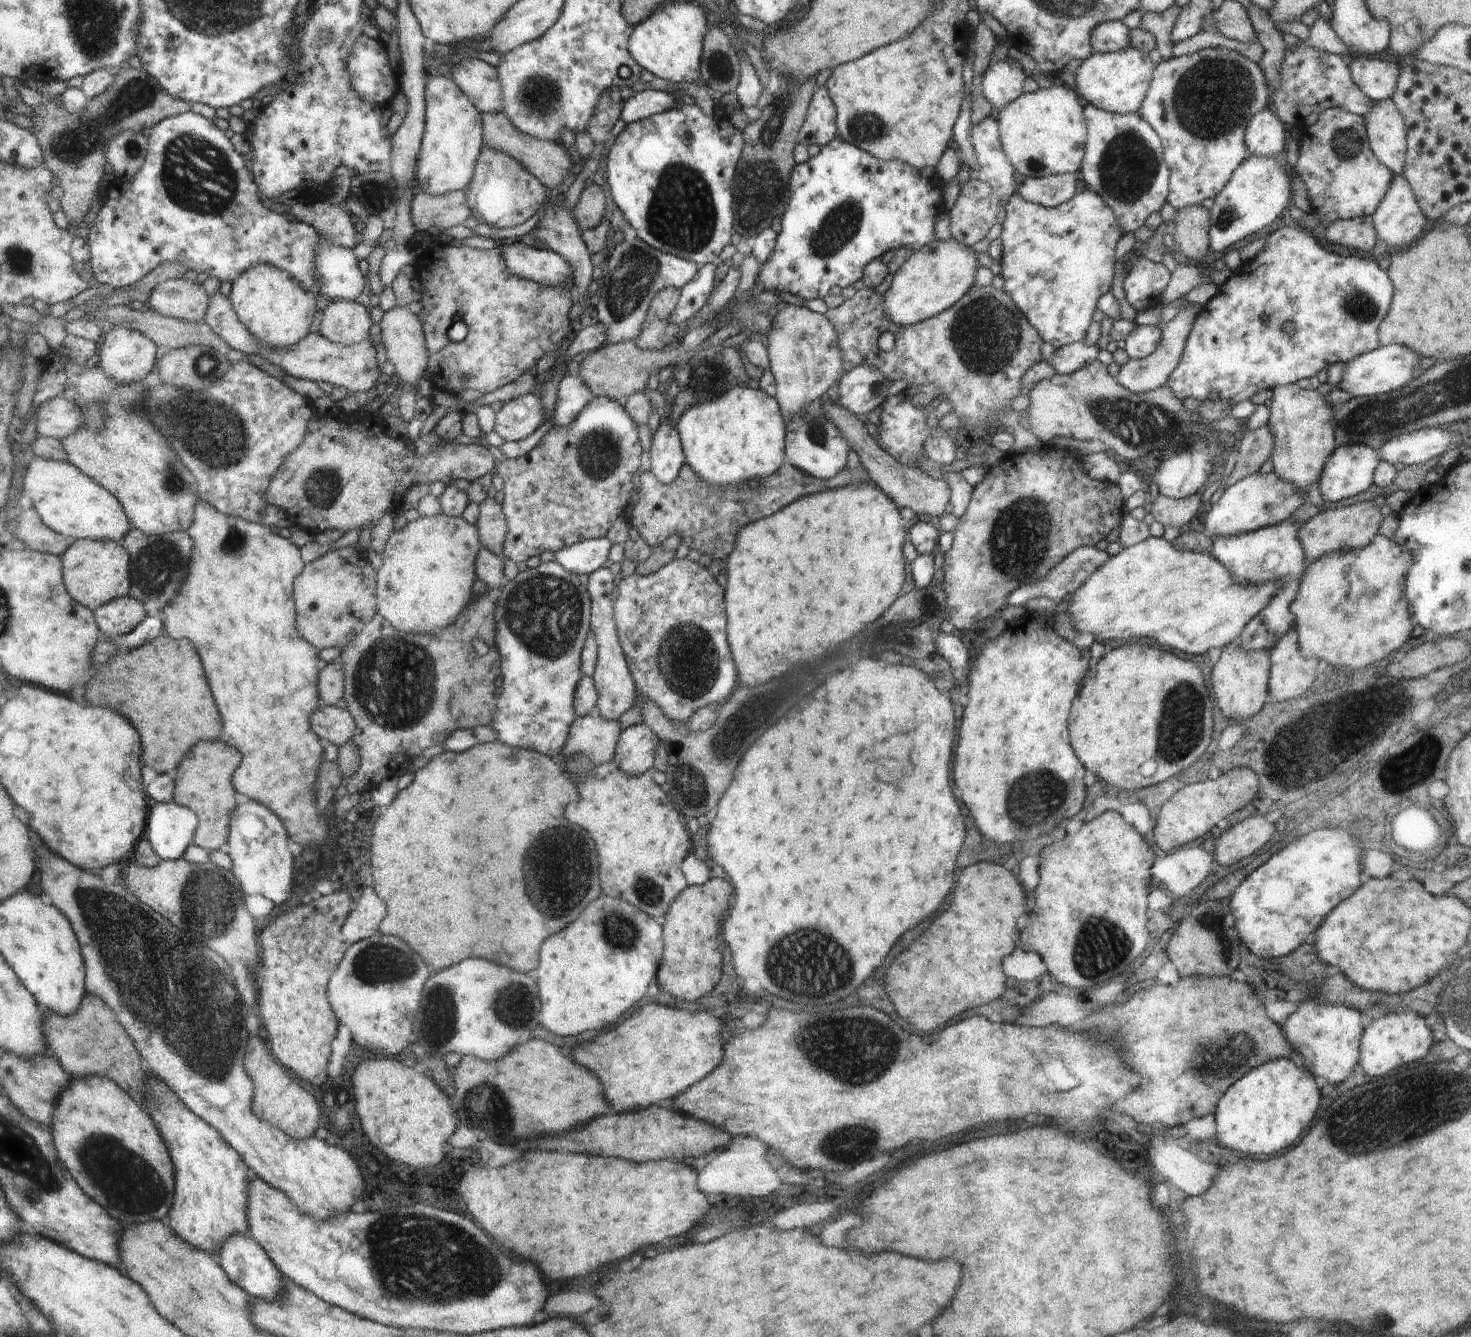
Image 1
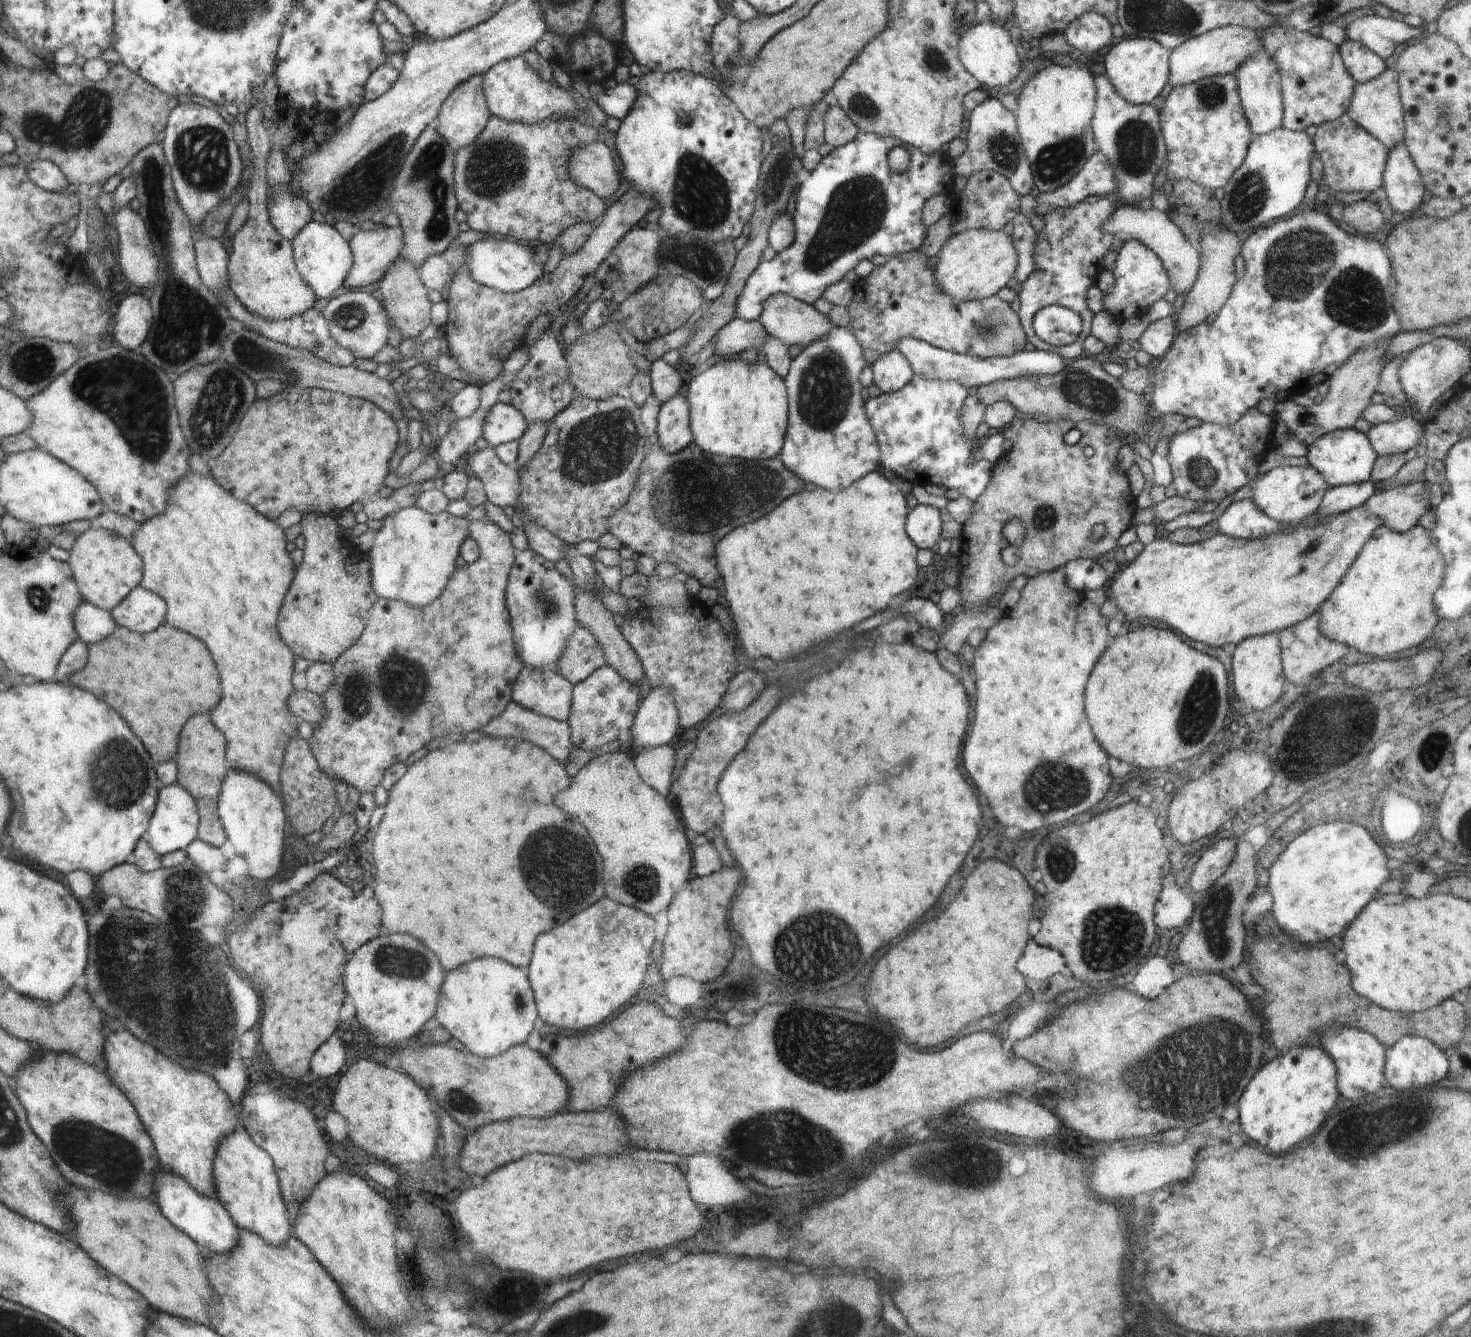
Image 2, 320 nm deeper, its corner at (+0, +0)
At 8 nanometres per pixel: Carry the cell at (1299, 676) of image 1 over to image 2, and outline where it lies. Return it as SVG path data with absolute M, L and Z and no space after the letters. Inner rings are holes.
M1313 612L1306 620L1295 624L1287 629L1282 629L1279 633L1281 646L1281 661L1287 684L1301 683L1305 676L1312 676L1327 672L1328 666L1338 662L1340 658L1348 653L1349 646L1330 640L1322 634L1318 623L1320 612Z

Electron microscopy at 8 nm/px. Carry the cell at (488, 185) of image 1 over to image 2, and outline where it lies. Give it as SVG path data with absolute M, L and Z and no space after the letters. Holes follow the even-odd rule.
M492 116L476 142L457 149L455 155L455 197L459 209L467 216L470 228L492 236L540 240L550 245L562 231L575 224L595 224L596 218L604 214L604 199L598 198L597 193L589 188L578 185L572 179L569 168L572 167L573 152L582 145L596 141L598 135L592 125L586 126L586 122L580 124L574 117L550 116L543 123L529 125Z

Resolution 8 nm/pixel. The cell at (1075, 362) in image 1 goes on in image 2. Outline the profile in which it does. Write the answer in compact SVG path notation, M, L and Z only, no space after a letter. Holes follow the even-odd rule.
M912 336L900 340L896 346L911 364L913 374L926 377L927 379L955 380L969 388L971 386L984 386L996 381L1018 378L1021 376L1053 375L1064 370L1066 362L1056 353L1046 351L1023 351L1014 353L1009 357L988 357L980 358L977 356L965 355L947 351L926 341L918 340Z

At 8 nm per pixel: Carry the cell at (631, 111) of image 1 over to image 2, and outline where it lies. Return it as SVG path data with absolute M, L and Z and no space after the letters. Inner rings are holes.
M600 82L590 83L589 92L604 114L618 120L626 118L637 99L636 87L626 82L617 83L613 88L606 88Z

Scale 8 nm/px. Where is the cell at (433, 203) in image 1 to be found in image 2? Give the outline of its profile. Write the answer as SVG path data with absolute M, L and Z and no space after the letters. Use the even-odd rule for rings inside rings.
M401 226L387 229L356 230L349 241L353 263L343 280L343 289L366 288L384 278L396 263L404 243Z

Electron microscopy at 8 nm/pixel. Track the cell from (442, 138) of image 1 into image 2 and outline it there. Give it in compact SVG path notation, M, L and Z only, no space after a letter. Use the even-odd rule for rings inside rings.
M473 75L472 78L460 84L448 99L445 99L435 124L439 135L454 144L456 149L461 149L476 142L477 136L488 126L490 118L492 113L489 109L488 98L485 96L484 76Z

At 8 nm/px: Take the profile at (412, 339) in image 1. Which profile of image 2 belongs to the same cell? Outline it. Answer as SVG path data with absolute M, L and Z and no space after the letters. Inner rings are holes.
M398 258L379 281L380 294L384 300L385 312L392 324L402 333L403 338L416 338L430 324L430 300L428 290L419 277L419 269L408 259Z

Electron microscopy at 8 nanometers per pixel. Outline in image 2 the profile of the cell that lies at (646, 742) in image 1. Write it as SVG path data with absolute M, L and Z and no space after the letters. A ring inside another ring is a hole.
M656 687L642 700L633 722L632 750L667 745L678 732L679 710L672 689Z

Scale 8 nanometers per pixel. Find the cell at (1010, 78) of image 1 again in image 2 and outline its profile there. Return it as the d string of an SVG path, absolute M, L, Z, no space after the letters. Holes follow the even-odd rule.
M988 18L978 21L961 34L958 45L960 62L982 85L996 88L1010 84L1020 72L1021 60L1016 53L1016 42L1010 37L1009 24Z

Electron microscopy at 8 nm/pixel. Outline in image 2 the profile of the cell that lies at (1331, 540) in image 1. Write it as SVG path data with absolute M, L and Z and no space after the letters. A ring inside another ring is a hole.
M1419 479L1391 490L1376 490L1364 506L1371 515L1382 517L1392 530L1406 532L1433 506L1430 498L1431 491Z

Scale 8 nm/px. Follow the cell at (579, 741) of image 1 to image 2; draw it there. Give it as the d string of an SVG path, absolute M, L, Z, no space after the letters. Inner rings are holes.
M510 702L504 711L498 715L493 722L488 723L482 730L486 736L504 736L504 738L515 738L538 745L558 762L564 764L569 757L569 752L574 748L570 740L571 728L566 721L559 721L552 717L547 717L530 709L525 709L517 702Z

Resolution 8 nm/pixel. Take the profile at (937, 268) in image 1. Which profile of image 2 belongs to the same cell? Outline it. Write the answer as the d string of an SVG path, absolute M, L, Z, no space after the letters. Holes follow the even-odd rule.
M968 229L962 234L953 234L937 256L940 260L934 270L939 288L954 299L965 301L996 295L1015 276L1018 266L1018 251L1013 238L1002 230Z

